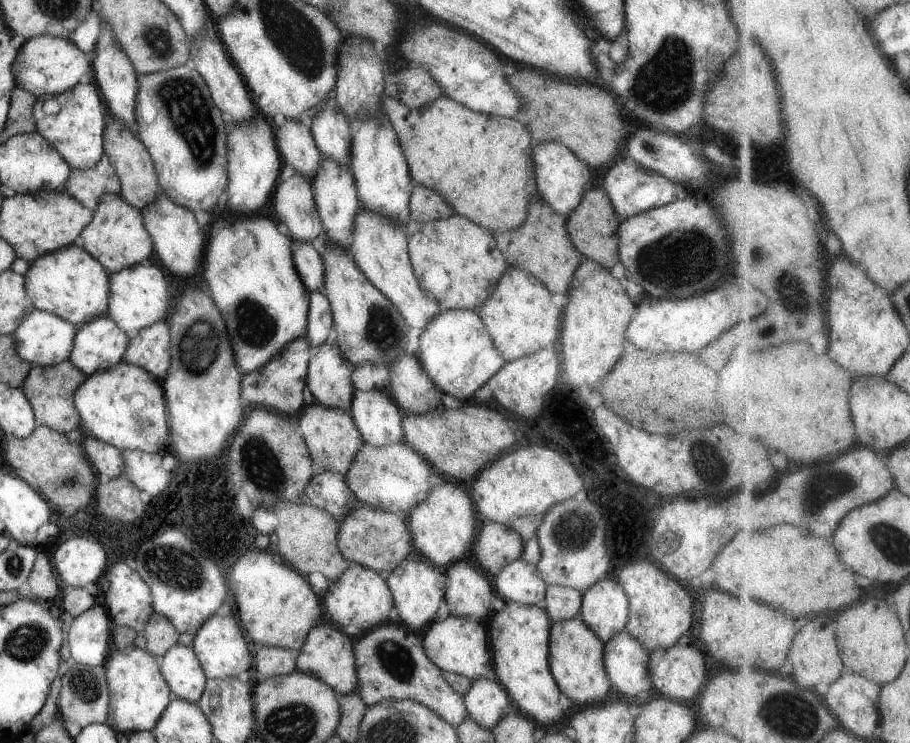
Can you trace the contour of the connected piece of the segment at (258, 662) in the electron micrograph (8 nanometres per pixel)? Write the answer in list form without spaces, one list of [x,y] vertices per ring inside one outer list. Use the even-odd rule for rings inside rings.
[[[262,646],[253,656],[253,668],[266,678],[292,674],[297,670],[298,651],[278,646]]]

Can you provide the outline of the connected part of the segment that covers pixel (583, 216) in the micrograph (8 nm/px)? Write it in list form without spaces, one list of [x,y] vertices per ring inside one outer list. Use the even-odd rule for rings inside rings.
[[[593,186],[582,194],[576,210],[568,214],[566,232],[572,244],[582,257],[598,262],[600,266],[610,269],[619,261],[619,226],[622,218],[616,214],[608,195],[602,187]]]

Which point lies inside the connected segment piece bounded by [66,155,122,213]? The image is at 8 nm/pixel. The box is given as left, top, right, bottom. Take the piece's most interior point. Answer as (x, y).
(87, 186)

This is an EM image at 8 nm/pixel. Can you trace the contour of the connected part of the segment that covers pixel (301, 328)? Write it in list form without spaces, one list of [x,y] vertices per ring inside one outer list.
[[[259,214],[216,222],[212,224],[212,236],[204,226],[207,238],[202,276],[208,284],[209,295],[223,316],[236,366],[242,375],[266,366],[266,362],[270,362],[270,358],[276,358],[294,338],[302,338],[308,326],[309,290],[294,266],[291,238],[281,234],[276,226],[270,218],[262,218]]]

